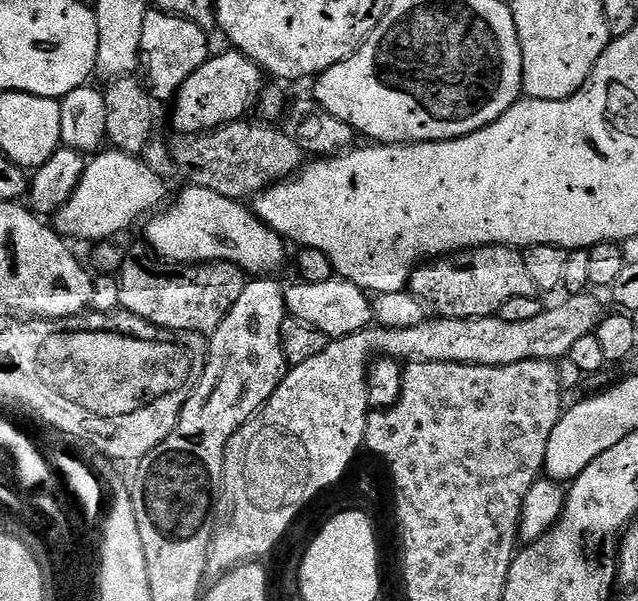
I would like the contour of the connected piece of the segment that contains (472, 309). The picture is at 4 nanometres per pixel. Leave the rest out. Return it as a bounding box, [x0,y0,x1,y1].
[407,246,539,318]

